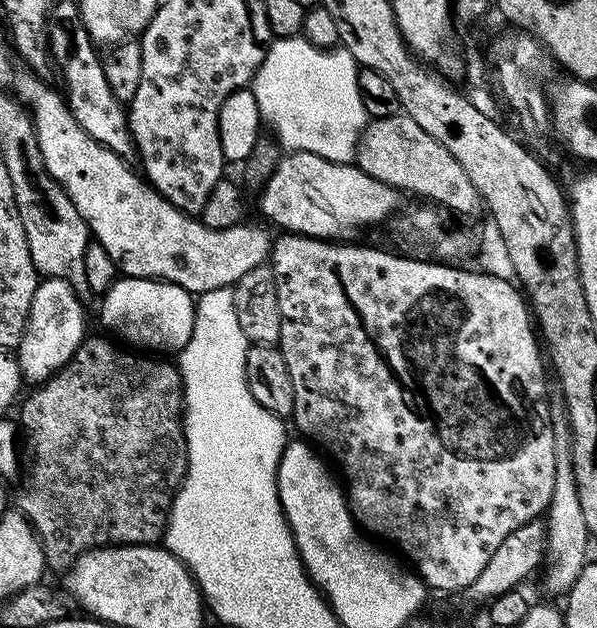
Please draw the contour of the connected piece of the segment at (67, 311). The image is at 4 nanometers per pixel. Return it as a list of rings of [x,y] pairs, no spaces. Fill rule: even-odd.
[[[47,277],[40,282],[17,348],[19,368],[28,384],[38,385],[56,375],[83,344],[88,334],[87,319],[83,316],[83,303],[78,298],[82,299],[65,279]]]

